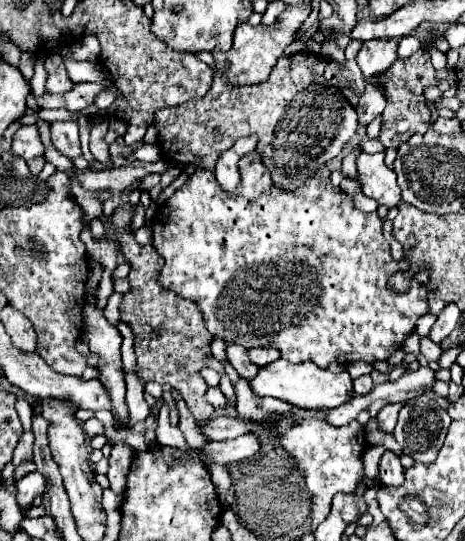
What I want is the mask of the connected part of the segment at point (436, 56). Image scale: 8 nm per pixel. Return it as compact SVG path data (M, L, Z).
M431 40L427 41L427 44L430 46L430 58L431 63L434 66L436 70L444 69L447 65L447 60L445 60L445 54L442 54L440 51L436 50L434 48L434 45L432 44Z

